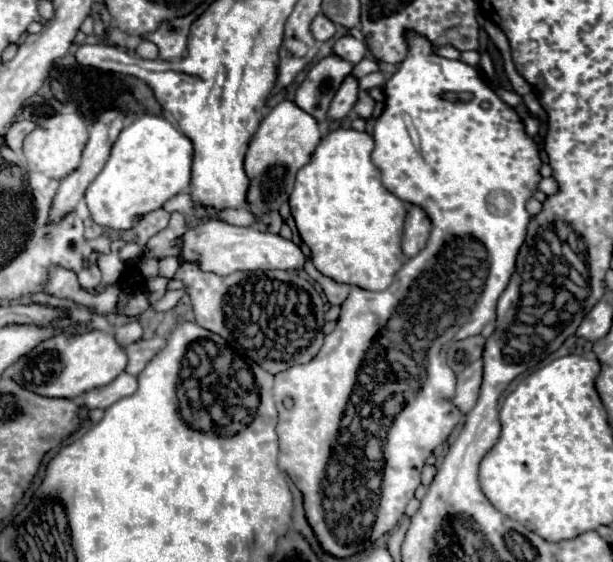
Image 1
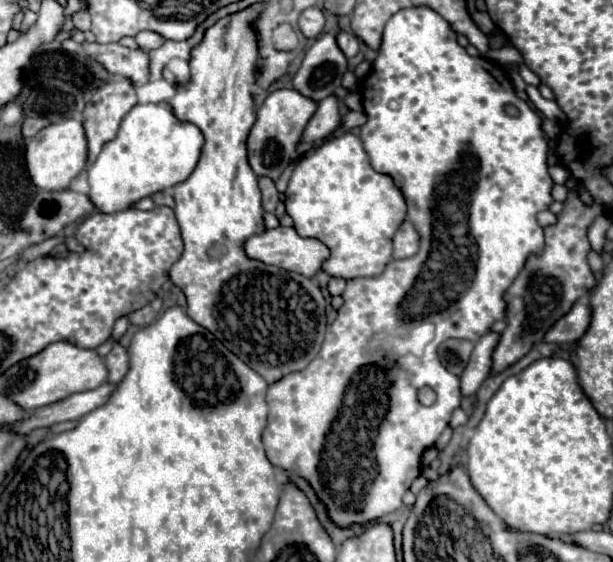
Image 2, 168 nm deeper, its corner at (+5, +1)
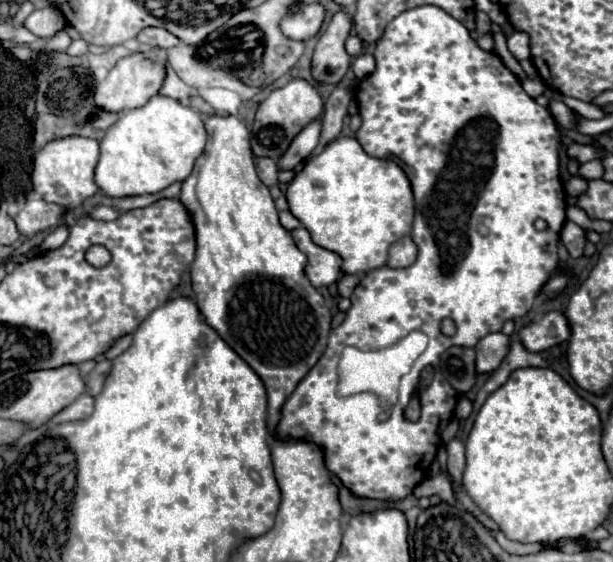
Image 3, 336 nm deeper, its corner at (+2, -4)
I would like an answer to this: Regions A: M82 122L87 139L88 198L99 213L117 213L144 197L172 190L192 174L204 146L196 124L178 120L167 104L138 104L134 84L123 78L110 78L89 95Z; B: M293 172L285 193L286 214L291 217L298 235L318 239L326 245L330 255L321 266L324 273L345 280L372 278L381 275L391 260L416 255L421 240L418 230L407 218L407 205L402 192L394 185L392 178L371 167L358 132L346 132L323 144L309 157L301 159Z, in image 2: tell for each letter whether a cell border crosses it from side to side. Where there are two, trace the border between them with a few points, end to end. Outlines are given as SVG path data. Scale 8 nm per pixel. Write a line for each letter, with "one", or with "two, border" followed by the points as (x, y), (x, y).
A: two, border (137, 104), (123, 117), (115, 136), (101, 148), (96, 158), (88, 165)
B: two, border (406, 217), (392, 235), (393, 259)

